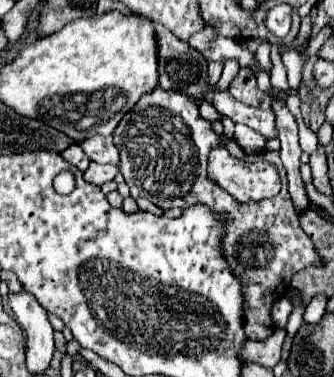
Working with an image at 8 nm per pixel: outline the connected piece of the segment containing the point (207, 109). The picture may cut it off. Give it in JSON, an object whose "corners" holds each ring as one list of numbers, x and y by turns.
{"corners":[[199,101,199,113,207,119,207,121,221,121,221,113,209,103,209,101]]}

